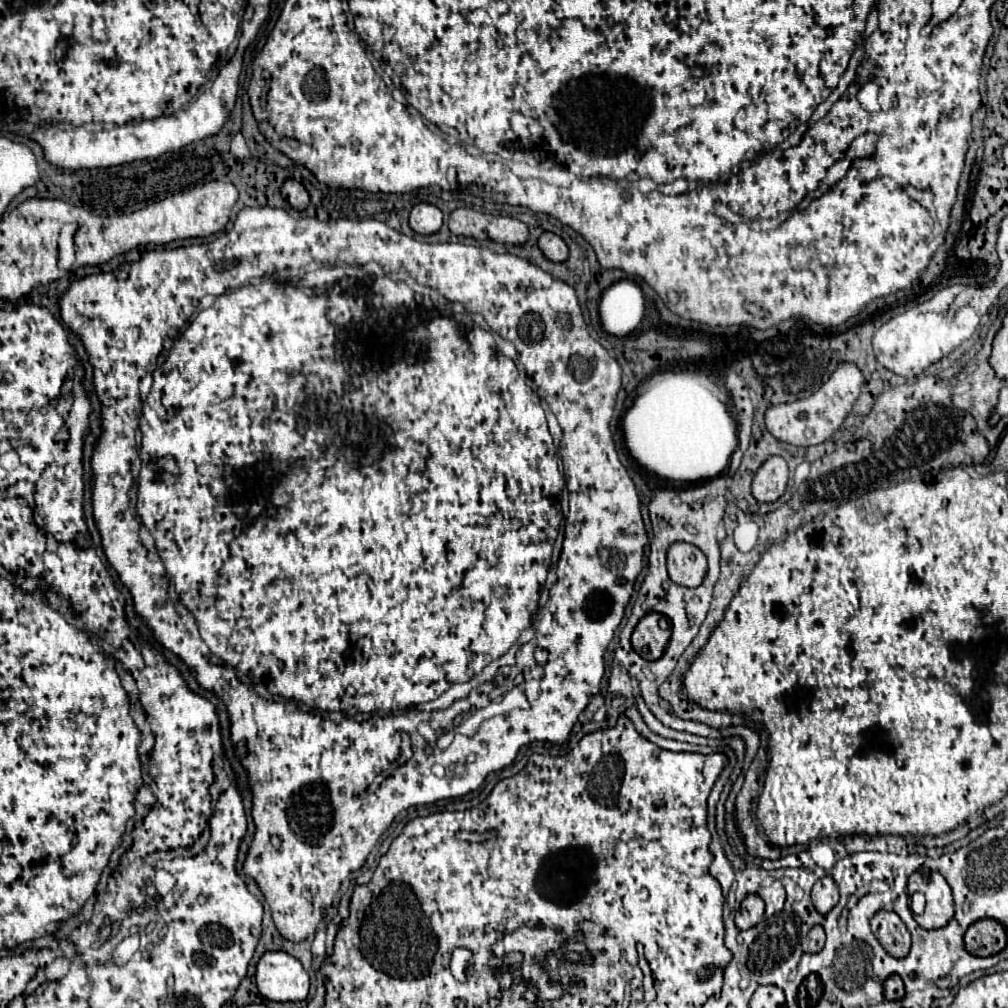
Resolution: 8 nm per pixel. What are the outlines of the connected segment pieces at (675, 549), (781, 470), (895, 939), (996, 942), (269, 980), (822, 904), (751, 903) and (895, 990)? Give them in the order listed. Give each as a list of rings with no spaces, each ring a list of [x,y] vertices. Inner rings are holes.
[[[673,543],[667,551],[667,571],[673,583],[697,587],[707,573],[707,559],[701,549],[691,543]]]
[[[769,457],[755,473],[751,493],[759,503],[777,501],[789,481],[789,469],[783,457]]]
[[[879,911],[871,919],[871,929],[875,931],[877,941],[883,945],[883,949],[897,959],[903,959],[911,951],[911,935],[905,927],[905,923],[899,919],[897,913]]]
[[[981,919],[981,921],[975,921],[967,929],[963,941],[965,941],[965,949],[971,955],[991,957],[991,955],[1003,951],[1003,947],[1007,945],[1007,933],[1001,923],[997,923],[993,919]]]
[[[267,951],[257,965],[257,989],[269,1001],[305,1001],[309,975],[301,961],[283,951]]]
[[[825,875],[823,879],[819,879],[815,885],[813,885],[813,891],[811,891],[811,899],[813,899],[813,905],[815,909],[825,915],[829,913],[837,901],[839,901],[839,889],[837,889],[837,883]]]
[[[747,895],[739,907],[739,911],[735,913],[735,925],[737,929],[745,931],[745,929],[751,929],[753,925],[757,925],[763,917],[763,911],[765,911],[765,905],[761,901],[761,897],[757,895]]]
[[[891,975],[891,977],[883,983],[883,991],[885,991],[885,997],[887,997],[887,999],[893,999],[893,1001],[903,999],[905,989],[903,989],[901,977],[899,977],[899,975]]]

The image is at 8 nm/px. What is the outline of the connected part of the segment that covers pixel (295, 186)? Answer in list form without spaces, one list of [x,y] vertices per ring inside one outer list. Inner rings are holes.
[[[287,179],[283,189],[281,189],[285,201],[297,209],[297,211],[305,211],[309,207],[309,193],[305,191],[305,187],[299,183],[299,181],[293,181],[293,179]]]

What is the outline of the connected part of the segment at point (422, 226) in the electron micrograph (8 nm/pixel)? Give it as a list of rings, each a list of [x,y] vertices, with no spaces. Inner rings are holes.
[[[419,203],[413,207],[413,211],[409,215],[409,225],[419,235],[433,235],[441,229],[443,215],[435,205]]]

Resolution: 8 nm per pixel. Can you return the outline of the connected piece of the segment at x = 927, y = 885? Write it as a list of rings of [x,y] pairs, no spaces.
[[[939,871],[913,873],[909,877],[909,891],[921,891],[927,899],[927,907],[923,915],[915,915],[915,921],[923,929],[939,929],[945,927],[955,915],[955,903],[951,895],[951,887]]]

